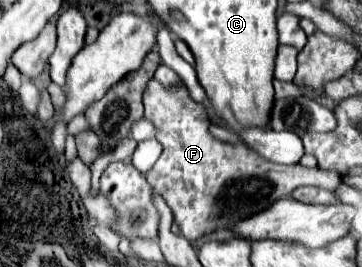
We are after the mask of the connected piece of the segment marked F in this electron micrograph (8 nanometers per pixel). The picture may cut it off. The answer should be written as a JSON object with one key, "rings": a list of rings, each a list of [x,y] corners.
{"rings":[[[151,79],[143,93],[143,105],[145,119],[155,125],[155,139],[163,145],[159,161],[145,177],[163,195],[175,215],[175,223],[191,243],[215,229],[225,229],[229,223],[267,209],[277,199],[291,197],[293,189],[301,185],[335,191],[343,183],[337,171],[309,169],[301,163],[271,163],[245,143],[225,143],[211,137],[209,115],[201,103],[191,99],[183,81],[165,87],[157,79]]]}

